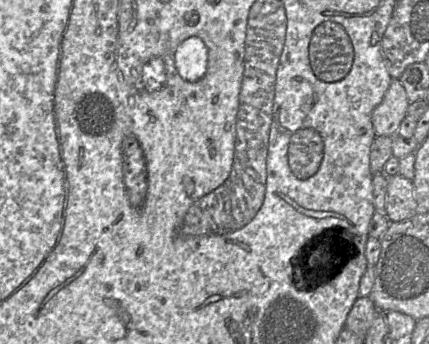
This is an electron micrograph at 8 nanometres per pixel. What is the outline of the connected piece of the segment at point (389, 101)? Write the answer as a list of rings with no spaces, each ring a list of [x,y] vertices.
[[[392,79],[382,102],[372,112],[376,136],[398,135],[403,119],[407,116],[410,101],[399,79]]]

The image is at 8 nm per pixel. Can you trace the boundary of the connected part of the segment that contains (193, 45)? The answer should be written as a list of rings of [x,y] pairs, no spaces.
[[[189,38],[175,51],[175,68],[180,78],[192,81],[206,72],[206,46],[199,38]]]

